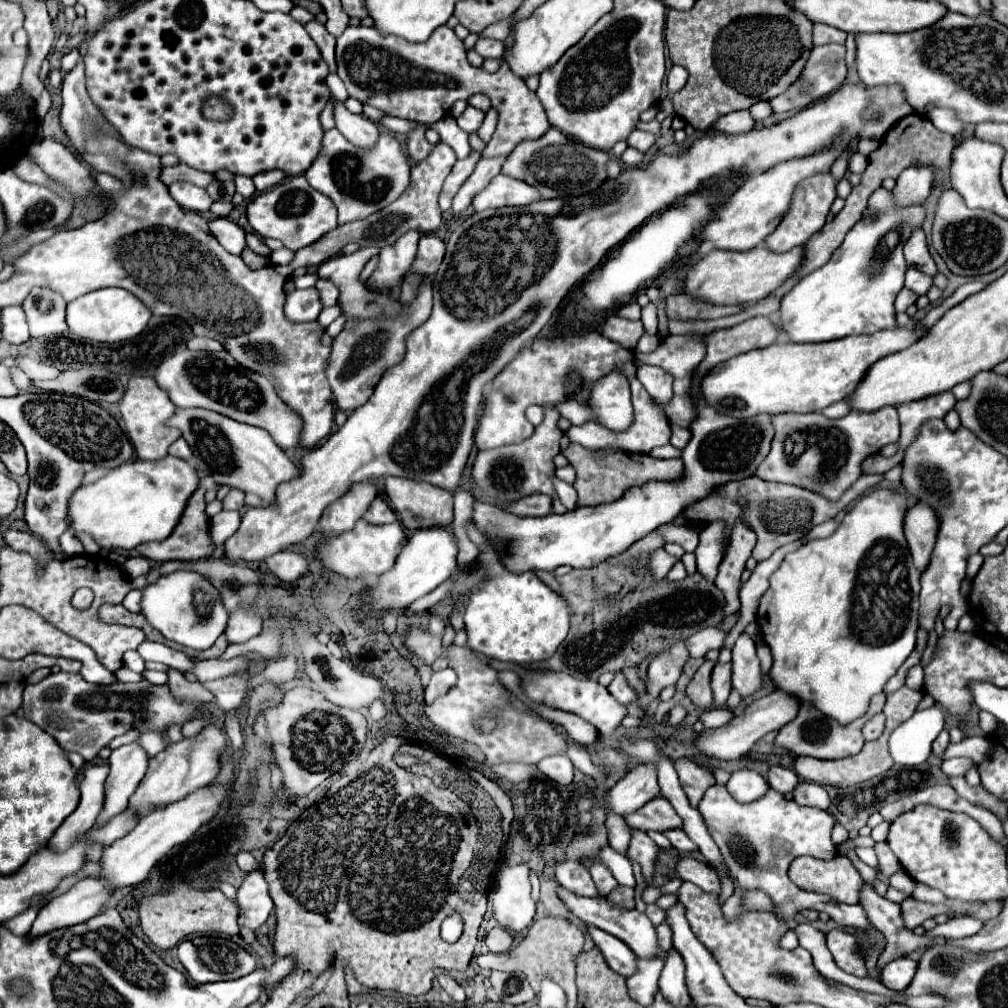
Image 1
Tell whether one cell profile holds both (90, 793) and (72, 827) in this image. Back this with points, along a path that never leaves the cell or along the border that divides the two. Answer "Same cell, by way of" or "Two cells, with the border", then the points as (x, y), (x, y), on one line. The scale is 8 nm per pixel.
Same cell, by way of (80, 811)

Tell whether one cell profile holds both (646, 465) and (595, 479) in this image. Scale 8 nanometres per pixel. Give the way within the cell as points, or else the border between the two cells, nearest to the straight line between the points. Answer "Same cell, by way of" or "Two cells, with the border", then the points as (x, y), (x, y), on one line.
Same cell, by way of (640, 469)

